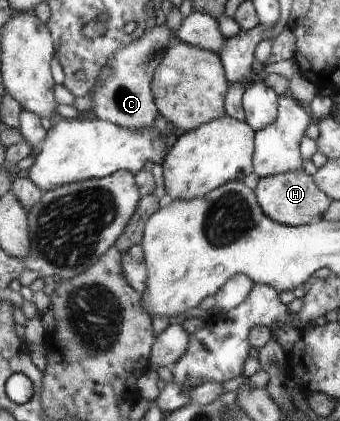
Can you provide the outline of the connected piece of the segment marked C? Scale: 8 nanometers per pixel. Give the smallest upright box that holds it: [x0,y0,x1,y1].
[92,25,172,131]

